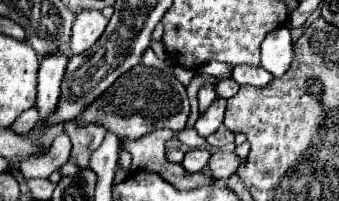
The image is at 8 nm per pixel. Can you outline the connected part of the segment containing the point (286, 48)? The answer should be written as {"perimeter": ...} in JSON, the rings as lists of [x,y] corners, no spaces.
{"perimeter":[[[287,26],[271,30],[261,42],[261,66],[273,76],[287,72],[293,58],[293,40]]]}

